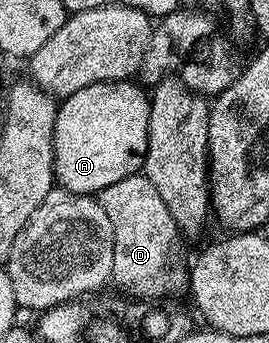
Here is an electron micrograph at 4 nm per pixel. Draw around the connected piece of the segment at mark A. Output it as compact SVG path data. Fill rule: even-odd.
M117 81L114 83L95 83L94 85L86 85L86 89L78 89L78 93L70 93L63 96L59 100L56 109L56 120L54 121L54 137L52 144L54 145L54 165L52 166L52 174L55 182L59 184L63 190L73 191L75 195L95 196L102 189L106 189L106 185L114 185L114 181L122 181L126 177L137 174L143 168L144 158L146 157L146 149L148 148L148 130L150 129L150 95L147 90L139 82L136 81Z

